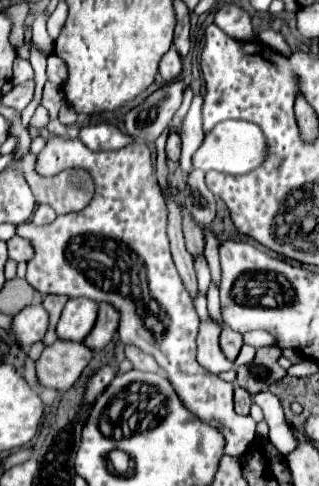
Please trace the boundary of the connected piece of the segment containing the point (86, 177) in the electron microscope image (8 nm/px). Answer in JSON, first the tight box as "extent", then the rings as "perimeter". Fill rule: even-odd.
{"extent":[24,154,94,214],"perimeter":[[[38,154],[24,158],[24,174],[38,204],[50,204],[56,214],[78,212],[86,208],[94,196],[94,180],[84,168],[66,168],[54,176],[36,172]]]}

